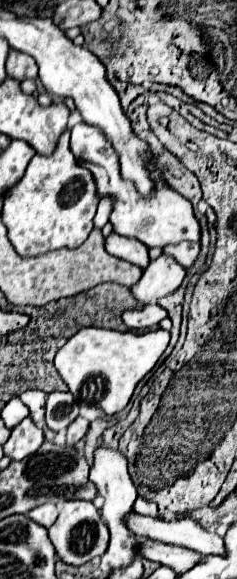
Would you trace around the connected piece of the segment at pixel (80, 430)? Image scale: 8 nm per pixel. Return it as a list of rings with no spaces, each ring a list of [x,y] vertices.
[[[76,418],[70,426],[68,426],[68,446],[74,446],[76,442],[80,442],[84,438],[88,430],[88,420],[86,418]]]

